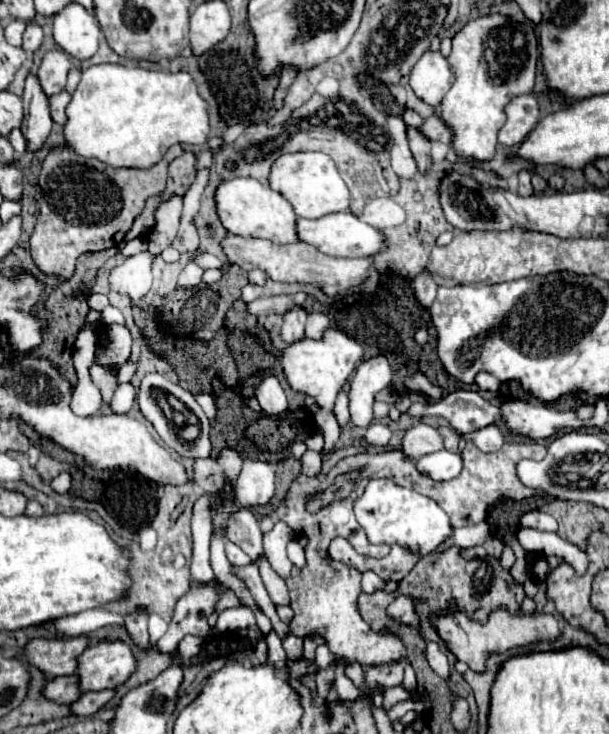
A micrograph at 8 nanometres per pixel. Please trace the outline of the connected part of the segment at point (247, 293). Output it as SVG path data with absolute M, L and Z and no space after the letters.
M250 283L242 289L242 295L240 295L240 299L242 299L244 303L250 303L250 301L254 301L254 299L258 299L258 297L262 297L262 287L250 285Z

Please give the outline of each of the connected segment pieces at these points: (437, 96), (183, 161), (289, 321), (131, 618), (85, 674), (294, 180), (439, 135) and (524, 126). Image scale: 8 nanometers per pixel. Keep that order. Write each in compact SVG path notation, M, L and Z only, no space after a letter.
M426 51L412 69L410 85L424 103L438 107L446 91L452 87L452 77L454 73L448 61L438 51Z
M184 153L170 163L168 169L168 187L164 199L172 195L184 195L196 177L196 157L194 153Z
M294 307L284 315L282 323L282 341L284 343L296 343L304 339L304 325L306 325L306 311L302 307Z
M138 611L134 615L126 615L124 617L124 623L126 623L126 629L132 637L132 641L136 643L138 649L148 649L150 647L150 639L148 639L148 627L146 627L146 621L148 621L148 615L144 611Z
M122 641L90 643L76 661L78 689L82 693L116 689L134 673L136 667L132 649Z
M290 153L278 157L270 171L270 189L290 201L296 215L304 219L320 219L330 213L350 211L350 191L326 153Z
M432 115L430 119L426 119L426 121L418 127L418 131L420 131L426 139L430 139L430 141L452 143L452 131L450 131L450 129L442 123L442 119L436 117L436 115Z
M520 95L506 105L506 123L498 133L498 141L506 147L520 145L540 119L540 107L536 97Z

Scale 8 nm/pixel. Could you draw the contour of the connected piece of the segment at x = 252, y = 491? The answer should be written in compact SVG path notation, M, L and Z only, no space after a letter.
M246 459L234 485L236 501L246 509L254 505L266 505L274 495L274 481L276 481L274 463Z

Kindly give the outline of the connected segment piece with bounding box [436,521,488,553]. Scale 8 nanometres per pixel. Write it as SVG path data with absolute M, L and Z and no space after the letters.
M480 523L480 525L474 525L474 527L460 527L460 529L454 529L450 537L446 537L438 547L436 547L436 553L444 553L446 549L450 549L452 545L456 547L474 547L478 543L482 543L488 535L488 523Z

